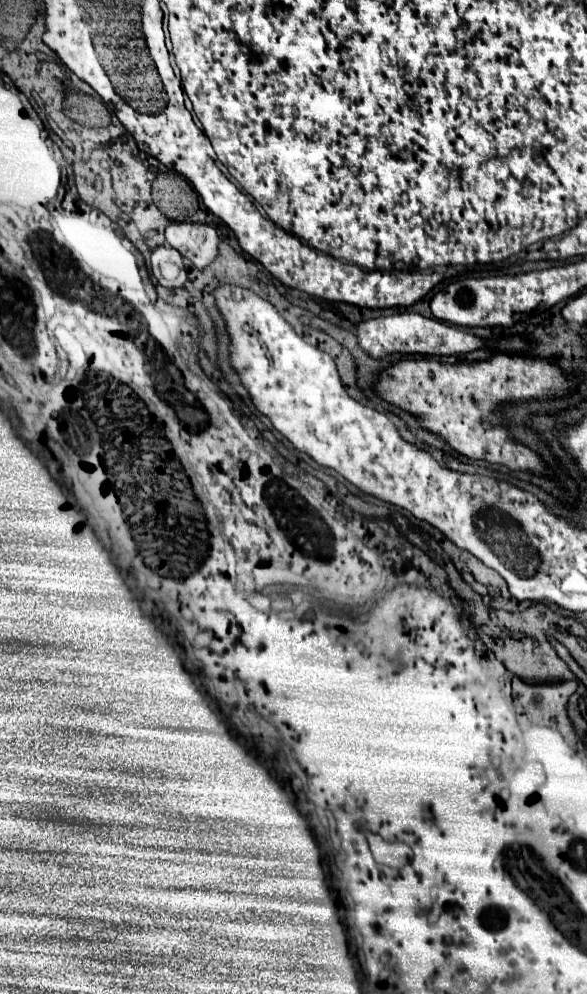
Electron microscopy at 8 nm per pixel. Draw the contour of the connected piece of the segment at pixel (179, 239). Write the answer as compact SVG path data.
M170 222L166 228L166 242L196 268L206 268L218 254L218 234L208 224Z

